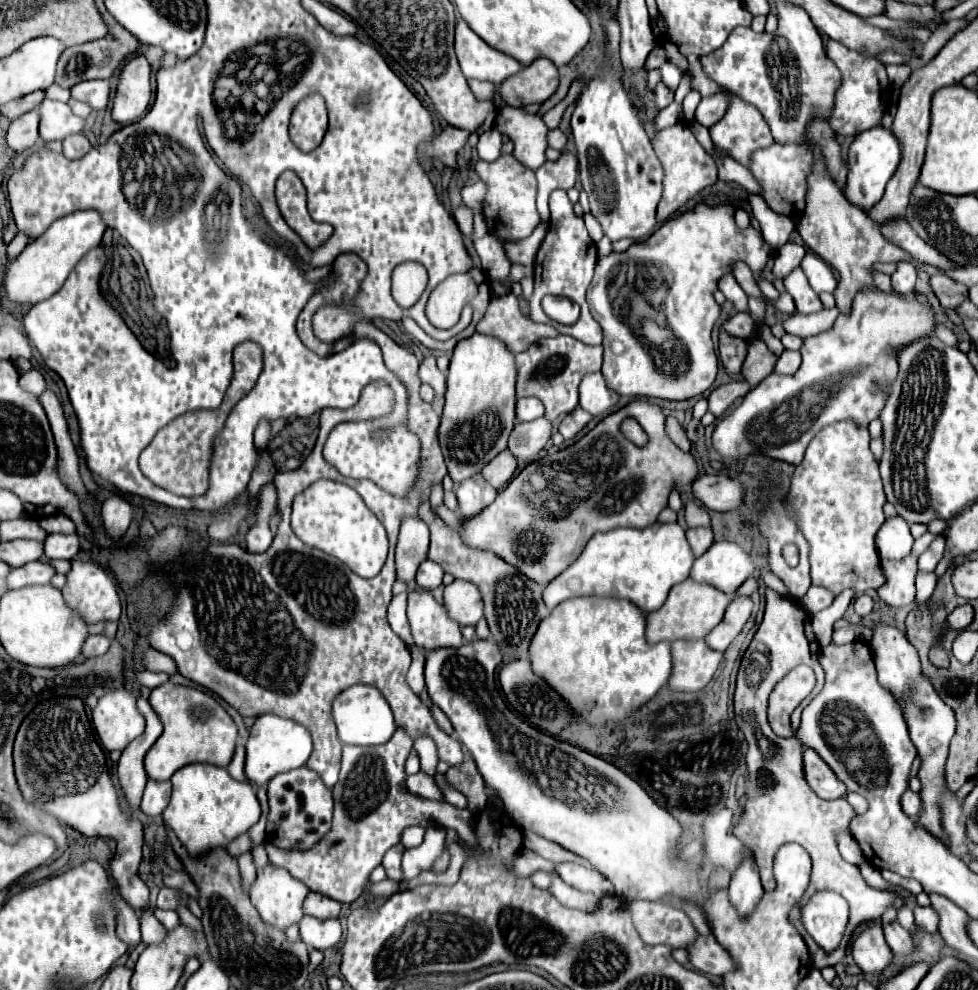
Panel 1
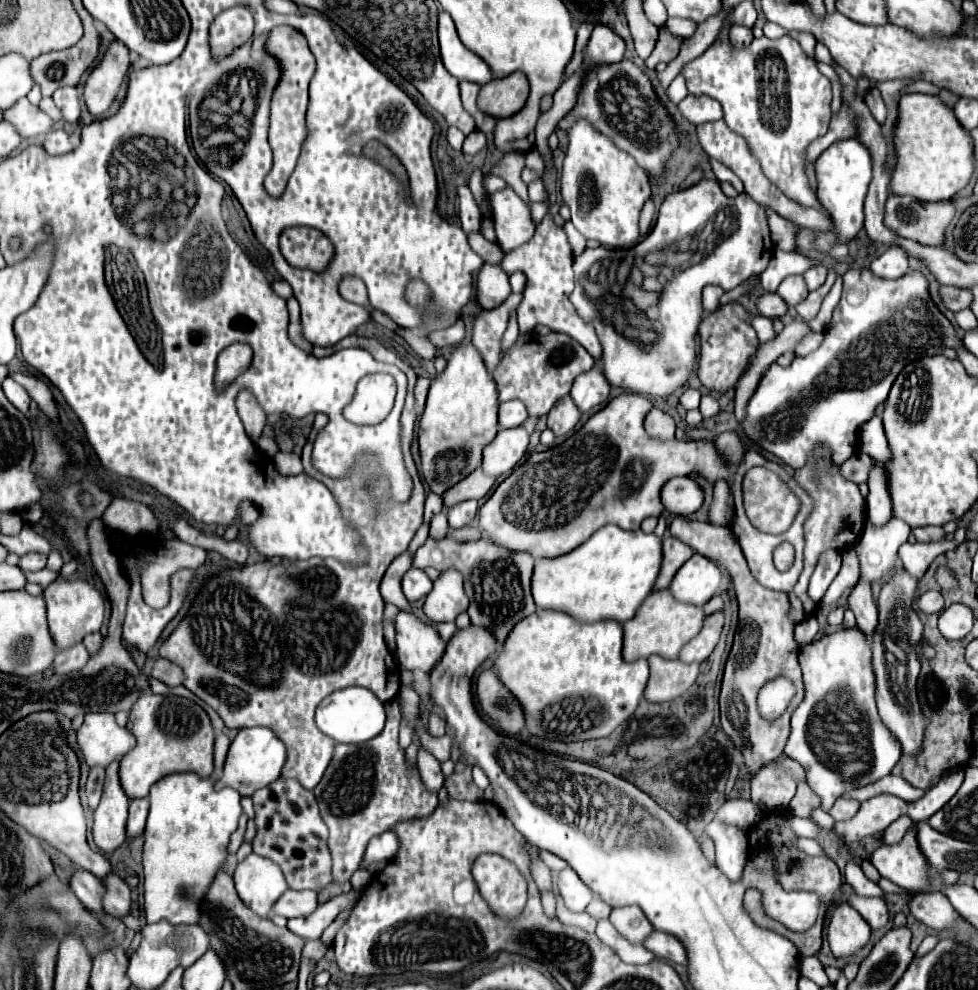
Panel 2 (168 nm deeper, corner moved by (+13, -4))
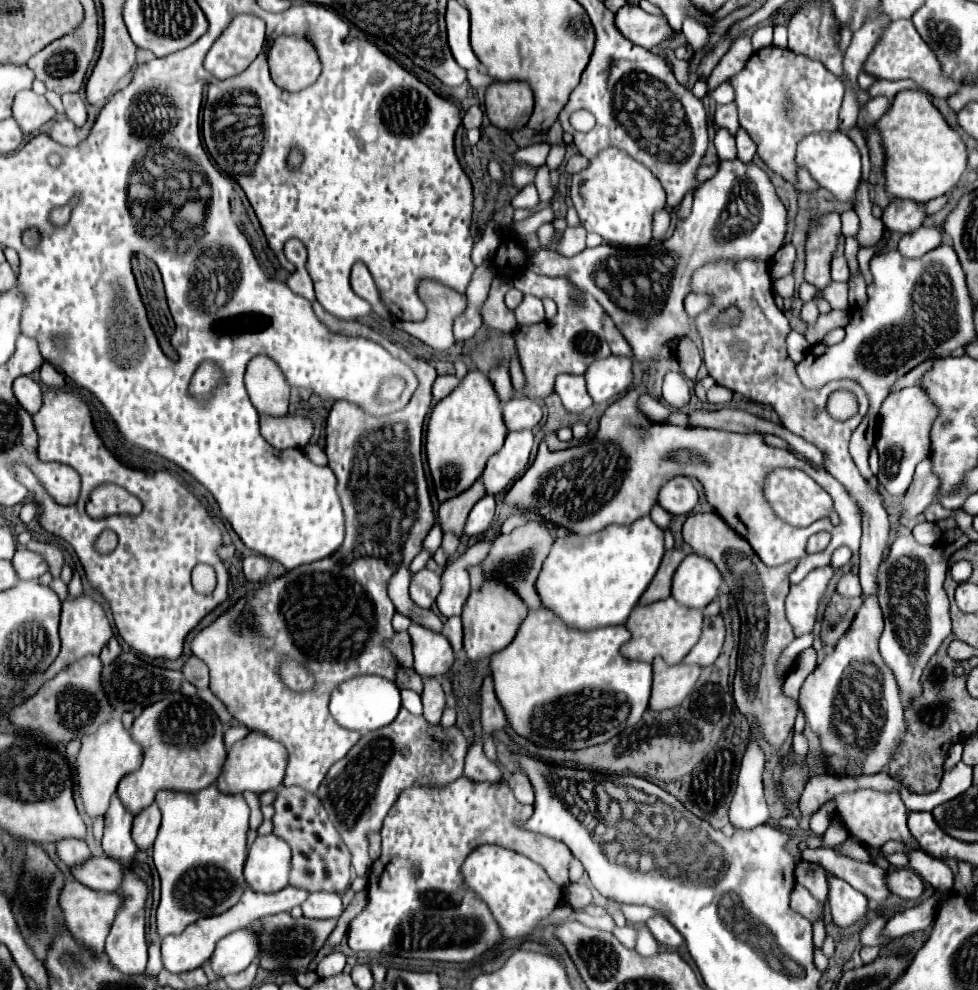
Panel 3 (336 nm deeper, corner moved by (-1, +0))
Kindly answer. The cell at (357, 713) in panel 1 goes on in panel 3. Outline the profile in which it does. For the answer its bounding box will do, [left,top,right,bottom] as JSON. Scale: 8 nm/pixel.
[330,676,400,732]

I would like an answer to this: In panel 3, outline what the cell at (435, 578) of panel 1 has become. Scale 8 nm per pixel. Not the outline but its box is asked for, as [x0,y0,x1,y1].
[410,568,440,608]

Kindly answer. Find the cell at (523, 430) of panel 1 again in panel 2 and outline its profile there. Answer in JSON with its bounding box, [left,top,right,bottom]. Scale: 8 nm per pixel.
[482,426,530,478]

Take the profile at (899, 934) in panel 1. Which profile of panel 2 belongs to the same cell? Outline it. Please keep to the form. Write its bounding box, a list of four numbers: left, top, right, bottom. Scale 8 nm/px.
[848,894,888,930]

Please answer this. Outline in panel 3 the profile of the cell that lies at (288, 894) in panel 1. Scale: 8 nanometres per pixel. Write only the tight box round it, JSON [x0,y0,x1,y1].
[244,834,290,892]

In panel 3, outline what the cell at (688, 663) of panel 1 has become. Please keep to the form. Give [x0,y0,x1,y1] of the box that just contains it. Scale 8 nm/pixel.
[648,658,702,712]

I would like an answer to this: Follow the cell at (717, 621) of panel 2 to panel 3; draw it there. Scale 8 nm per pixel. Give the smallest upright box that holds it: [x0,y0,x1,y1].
[684,616,726,668]

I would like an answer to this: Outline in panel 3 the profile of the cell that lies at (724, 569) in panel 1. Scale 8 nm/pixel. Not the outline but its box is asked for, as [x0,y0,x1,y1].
[672,554,722,610]

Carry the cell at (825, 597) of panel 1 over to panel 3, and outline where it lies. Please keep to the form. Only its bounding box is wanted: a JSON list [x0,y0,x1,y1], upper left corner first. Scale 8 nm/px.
[830,546,852,568]

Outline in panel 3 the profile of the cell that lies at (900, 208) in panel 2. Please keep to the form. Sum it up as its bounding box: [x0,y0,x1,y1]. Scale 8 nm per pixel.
[882,198,924,234]

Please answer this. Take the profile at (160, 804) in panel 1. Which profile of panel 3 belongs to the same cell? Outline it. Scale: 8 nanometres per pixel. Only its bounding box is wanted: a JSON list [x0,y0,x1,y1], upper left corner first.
[132,804,160,850]

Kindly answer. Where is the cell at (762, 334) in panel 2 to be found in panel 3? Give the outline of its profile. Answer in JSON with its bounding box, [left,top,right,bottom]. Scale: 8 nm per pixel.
[788,330,810,364]

